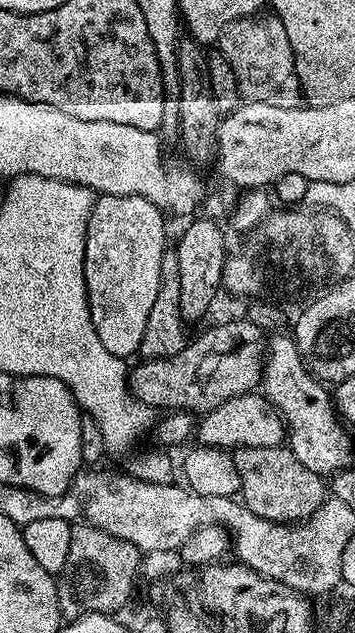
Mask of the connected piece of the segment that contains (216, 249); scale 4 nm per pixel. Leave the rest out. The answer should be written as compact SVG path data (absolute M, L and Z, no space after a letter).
M194 217L182 231L176 250L178 253L178 272L180 273L180 313L187 324L194 325L210 311L218 291L223 290L222 278L228 258L226 251L226 235L218 223L210 219Z

